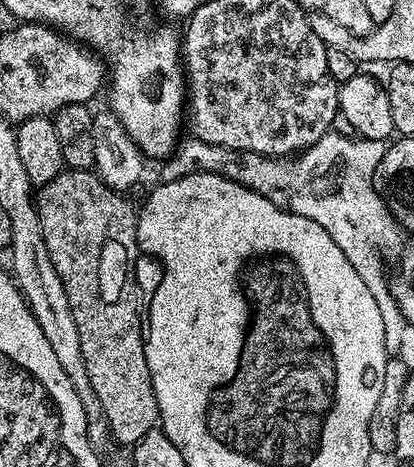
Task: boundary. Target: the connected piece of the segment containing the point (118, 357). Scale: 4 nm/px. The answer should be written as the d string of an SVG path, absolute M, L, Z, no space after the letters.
M64 169L53 181L49 181L45 186L38 188L37 206L39 209L39 220L43 226L43 236L45 237L45 249L57 269L57 277L61 277L61 285L65 285L65 297L69 297L69 309L73 309L73 322L77 324L77 333L81 336L81 353L85 357L85 369L89 372L89 381L93 385L93 393L97 393L97 401L101 401L101 409L107 418L107 430L110 431L112 440L116 444L127 443L134 445L145 437L145 433L156 430L159 421L159 406L157 397L153 393L153 381L149 377L149 365L145 361L145 323L141 318L141 307L139 311L139 287L135 284L135 258L140 258L139 243L137 237L137 225L139 216L136 204L131 204L127 200L126 194L117 192L109 185L105 185L102 179L95 174L94 170L76 171L74 169Z

